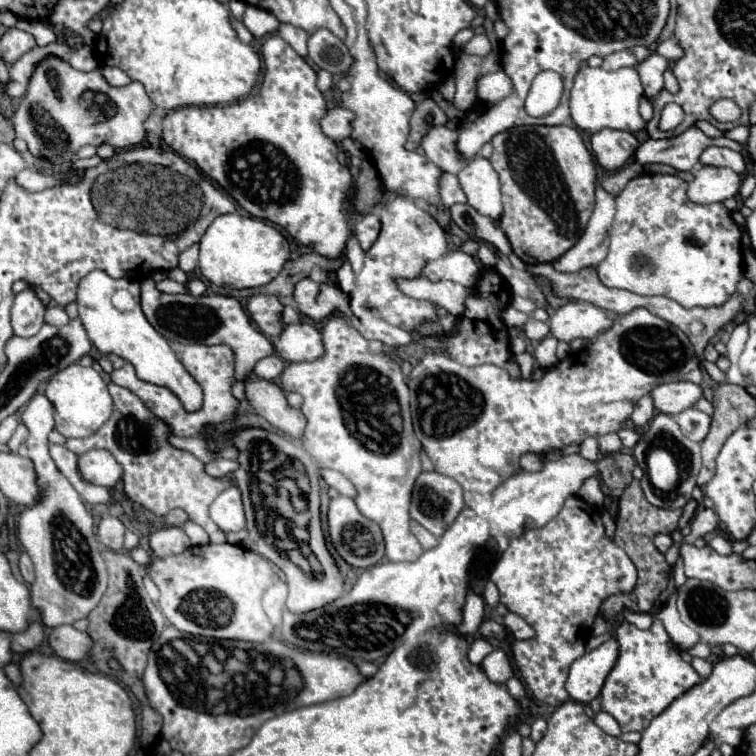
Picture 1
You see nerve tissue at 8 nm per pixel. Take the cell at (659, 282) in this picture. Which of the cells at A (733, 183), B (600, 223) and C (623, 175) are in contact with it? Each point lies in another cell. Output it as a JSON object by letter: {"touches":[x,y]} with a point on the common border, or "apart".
{"A":{"touches":[698,203]},"B":{"touches":[615,210]},"C":{"touches":[629,181]}}

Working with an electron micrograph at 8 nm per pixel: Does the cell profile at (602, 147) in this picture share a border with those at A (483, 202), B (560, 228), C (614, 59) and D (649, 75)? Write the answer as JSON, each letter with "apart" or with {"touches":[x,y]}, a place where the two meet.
{"A":"apart","B":{"touches":[592,155]},"C":"apart","D":"apart"}

